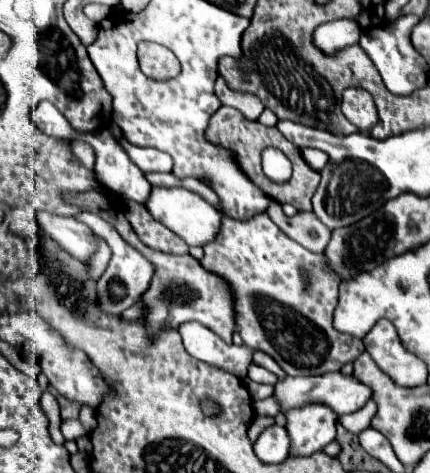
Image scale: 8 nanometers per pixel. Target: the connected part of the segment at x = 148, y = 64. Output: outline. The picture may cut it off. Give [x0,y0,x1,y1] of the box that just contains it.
[137,42,180,80]

